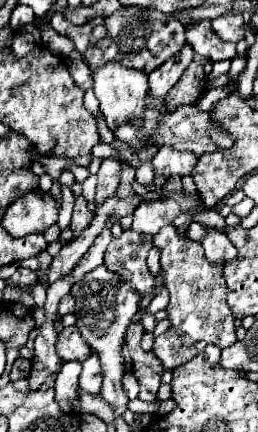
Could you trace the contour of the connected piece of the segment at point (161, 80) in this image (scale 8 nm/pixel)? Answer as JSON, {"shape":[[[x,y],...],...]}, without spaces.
{"shape":[[[185,45],[183,51],[179,51],[179,55],[167,59],[167,63],[159,67],[159,71],[153,71],[149,75],[149,95],[163,99],[169,93],[169,89],[179,81],[179,75],[183,75],[183,71],[189,67],[193,55],[195,55],[193,47]]]}

